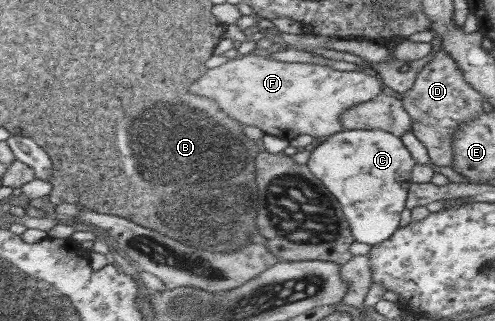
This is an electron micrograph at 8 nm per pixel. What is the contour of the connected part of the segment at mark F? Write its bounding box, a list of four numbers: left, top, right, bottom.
[191,52,385,140]

